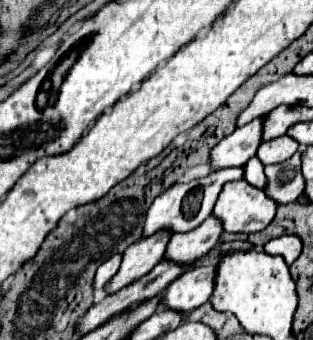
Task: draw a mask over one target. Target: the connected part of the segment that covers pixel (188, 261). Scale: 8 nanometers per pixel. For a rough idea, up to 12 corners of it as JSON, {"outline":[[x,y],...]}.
{"outline":[[209,220],[193,232],[173,234],[163,258],[191,266],[211,252],[221,222]]}

